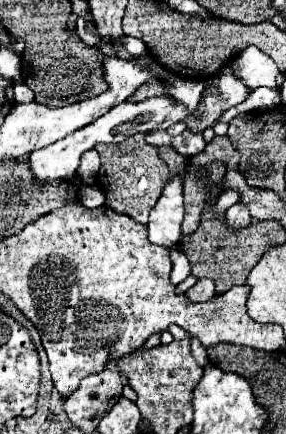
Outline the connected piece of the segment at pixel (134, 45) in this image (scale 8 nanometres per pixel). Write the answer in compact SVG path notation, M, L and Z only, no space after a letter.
M126 36L123 39L123 44L129 54L135 54L135 56L151 56L149 50L147 50L147 44L143 40L139 40L139 38Z

